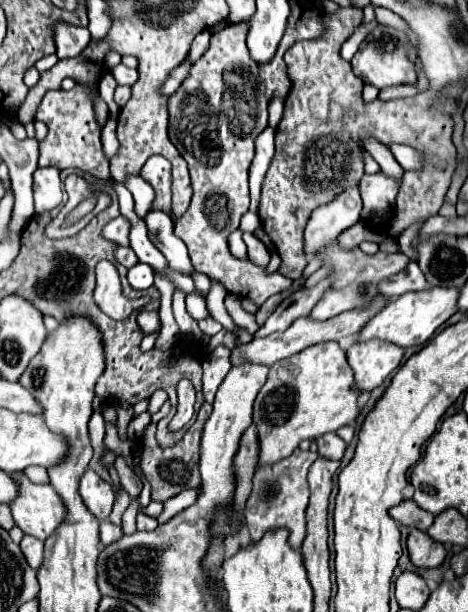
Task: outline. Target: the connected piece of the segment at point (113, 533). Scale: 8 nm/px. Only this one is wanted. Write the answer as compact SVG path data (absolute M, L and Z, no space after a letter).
M101 522L101 544L109 546L113 542L117 542L123 536L121 526L115 526L111 522Z

